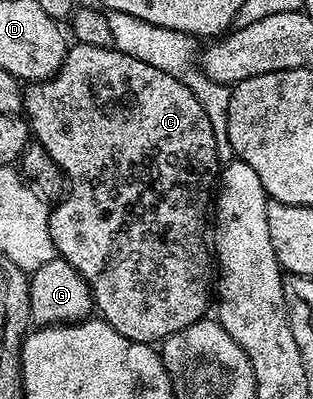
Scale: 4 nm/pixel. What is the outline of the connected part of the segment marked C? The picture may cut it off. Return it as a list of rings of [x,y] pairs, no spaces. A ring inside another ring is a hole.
[[[72,42],[67,48],[67,55],[59,66],[59,71],[52,79],[31,81],[23,87],[23,111],[34,142],[40,143],[45,153],[53,157],[53,161],[63,170],[65,176],[65,197],[50,208],[49,233],[55,246],[55,254],[58,258],[69,261],[69,265],[73,265],[73,269],[77,269],[80,277],[87,282],[94,310],[103,322],[108,323],[113,330],[121,333],[121,337],[129,341],[159,345],[173,333],[204,318],[208,314],[207,298],[210,295],[212,298],[213,295],[209,208],[213,203],[213,188],[216,186],[221,164],[217,157],[217,137],[213,133],[209,113],[205,113],[195,94],[177,77],[161,69],[153,69],[153,65],[145,65],[145,61],[137,61],[137,57],[129,57],[114,47],[100,49],[97,45]]]

